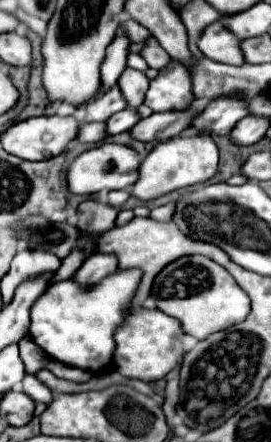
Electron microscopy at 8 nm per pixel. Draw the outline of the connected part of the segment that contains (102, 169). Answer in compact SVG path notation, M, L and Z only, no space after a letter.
M101 143L93 149L81 153L69 165L67 187L75 195L93 195L93 193L99 193L99 191L127 189L137 181L139 165L141 165L141 157L133 149L129 149L125 145L117 145L117 143Z

